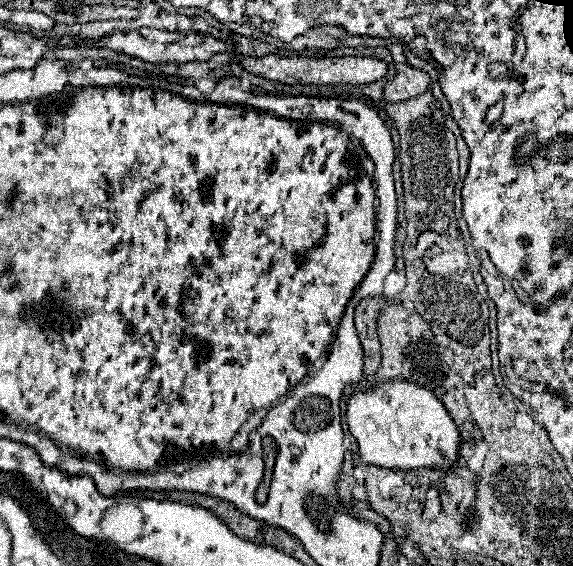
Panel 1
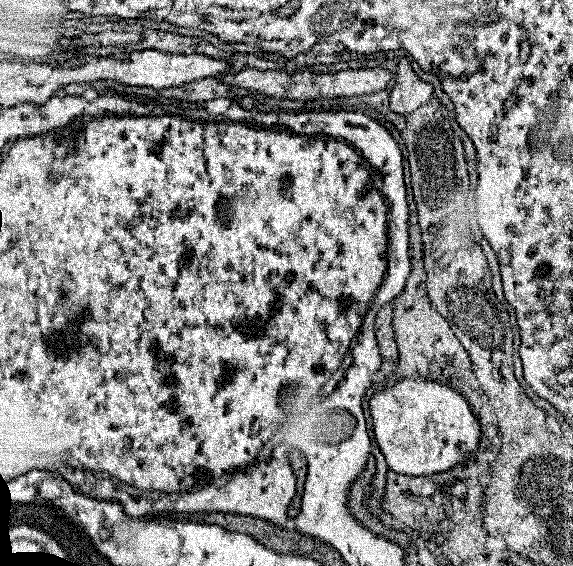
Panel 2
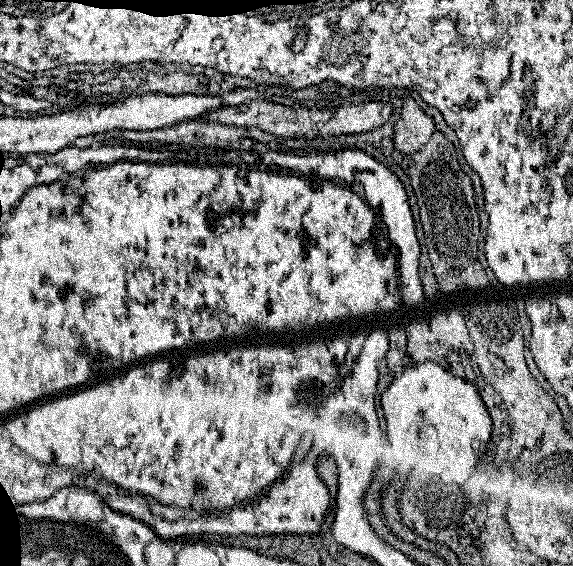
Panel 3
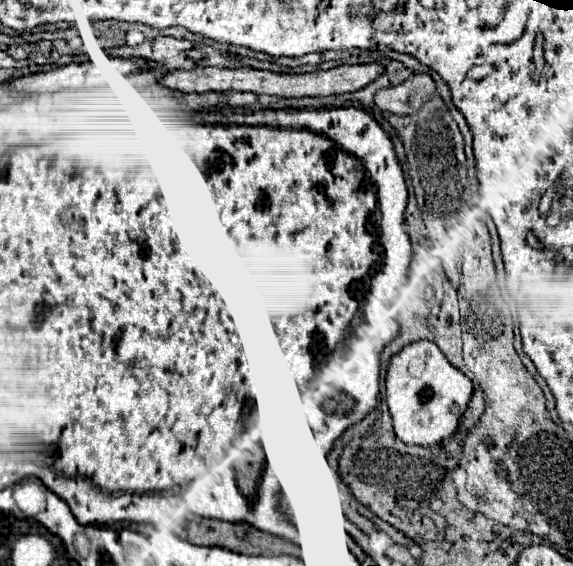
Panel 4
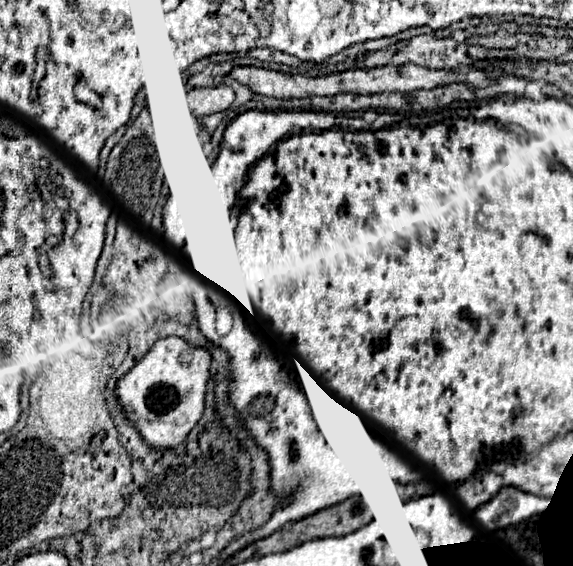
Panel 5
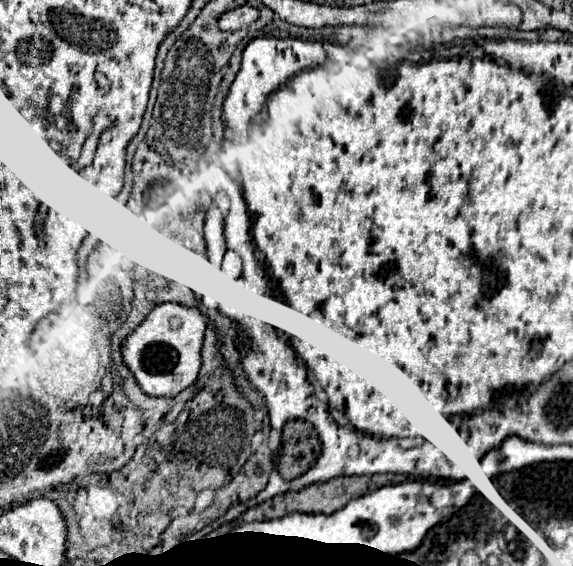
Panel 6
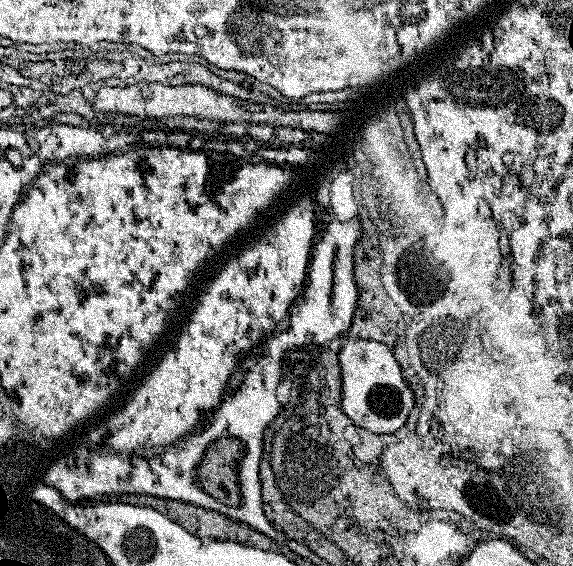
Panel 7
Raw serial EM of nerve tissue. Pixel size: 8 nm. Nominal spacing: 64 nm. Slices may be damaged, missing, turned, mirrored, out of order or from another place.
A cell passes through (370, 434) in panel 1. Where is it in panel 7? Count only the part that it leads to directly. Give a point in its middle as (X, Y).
(375, 397)

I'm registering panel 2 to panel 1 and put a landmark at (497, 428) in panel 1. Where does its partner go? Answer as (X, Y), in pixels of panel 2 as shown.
(527, 431)

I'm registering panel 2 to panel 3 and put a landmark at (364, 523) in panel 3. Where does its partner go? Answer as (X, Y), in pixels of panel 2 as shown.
(326, 508)

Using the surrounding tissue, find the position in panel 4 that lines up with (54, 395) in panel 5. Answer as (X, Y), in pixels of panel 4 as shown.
(518, 391)

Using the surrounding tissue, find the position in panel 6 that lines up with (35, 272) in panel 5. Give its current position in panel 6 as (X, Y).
(22, 232)

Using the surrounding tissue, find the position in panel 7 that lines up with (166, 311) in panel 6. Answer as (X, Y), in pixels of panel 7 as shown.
(384, 354)

